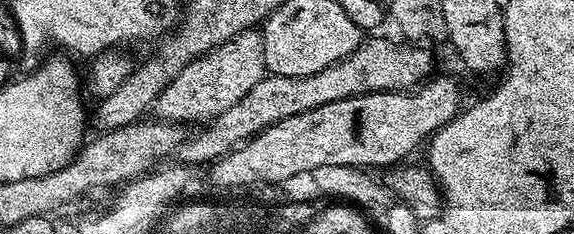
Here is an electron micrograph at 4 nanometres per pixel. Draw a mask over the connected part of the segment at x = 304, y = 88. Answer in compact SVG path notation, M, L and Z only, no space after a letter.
M379 37L368 38L349 57L329 65L329 69L321 69L321 73L305 77L264 74L263 79L257 81L257 85L253 85L253 89L249 89L249 93L245 93L237 105L233 105L233 109L225 109L225 113L210 120L202 128L204 131L192 139L191 136L184 138L181 146L175 150L174 158L192 169L198 168L198 163L210 165L226 155L229 149L250 139L257 132L280 123L285 117L329 105L329 101L371 95L375 91L410 92L432 74L431 55L427 52L430 50L426 46L408 45L403 41L386 43L383 39L375 38Z

